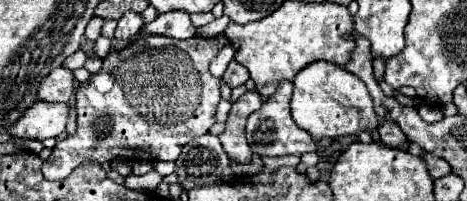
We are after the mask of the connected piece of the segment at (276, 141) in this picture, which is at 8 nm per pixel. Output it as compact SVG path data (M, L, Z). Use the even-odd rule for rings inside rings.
M282 82L274 96L270 96L256 112L248 116L246 122L246 140L254 154L258 156L286 156L286 154L306 154L316 152L316 140L302 128L296 126L296 122L290 116L290 98L292 98L292 82Z

